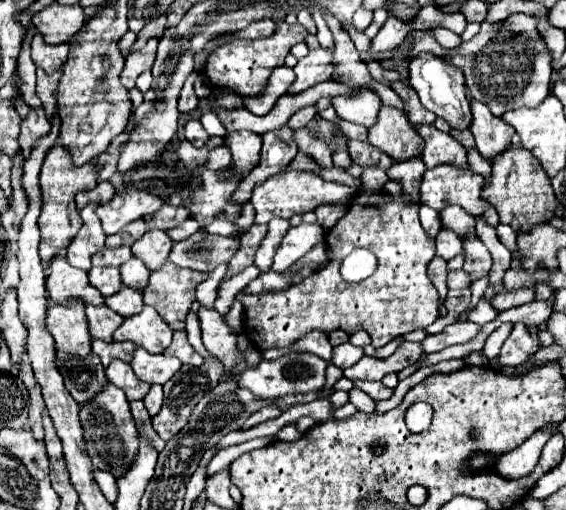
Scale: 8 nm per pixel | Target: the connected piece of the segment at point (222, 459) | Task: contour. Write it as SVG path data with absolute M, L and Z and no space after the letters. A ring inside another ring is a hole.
M260 437L260 439L252 439L252 441L246 441L246 443L234 445L234 447L220 449L220 451L212 457L212 461L208 463L208 467L206 467L208 475L214 475L214 473L218 473L218 471L226 469L234 459L238 459L238 457L240 457L240 455L244 455L246 451L252 451L252 449L256 449L256 447L266 447L270 441L274 443L274 441L276 441L276 437Z

